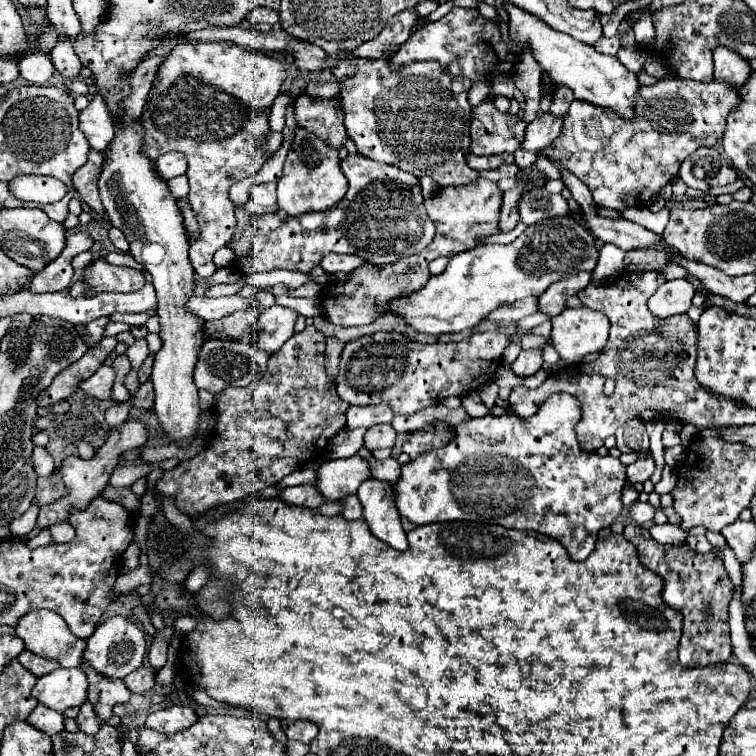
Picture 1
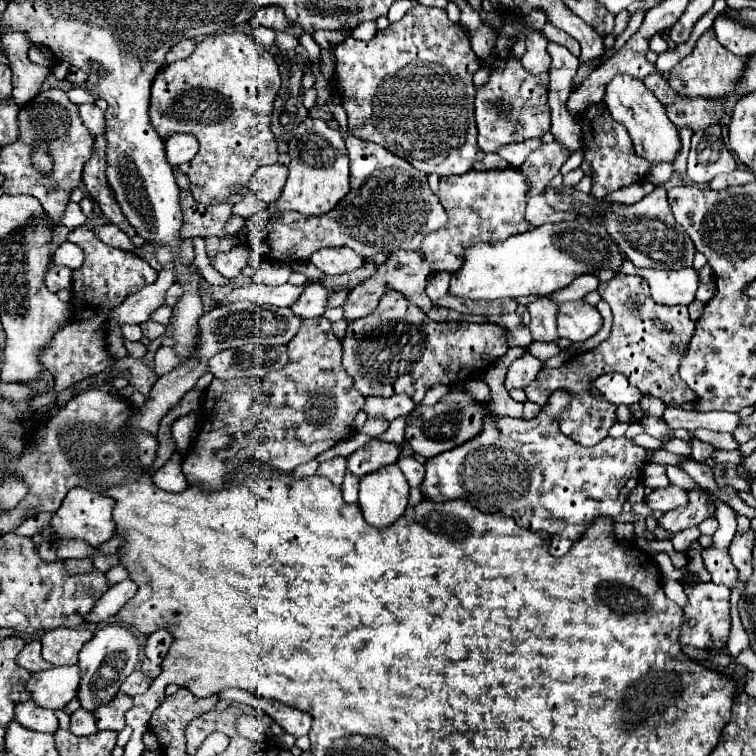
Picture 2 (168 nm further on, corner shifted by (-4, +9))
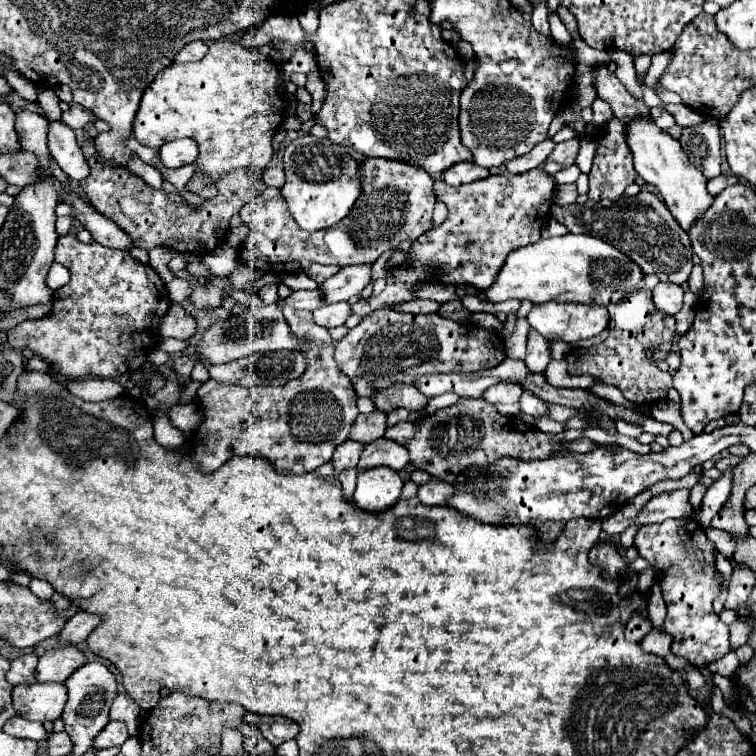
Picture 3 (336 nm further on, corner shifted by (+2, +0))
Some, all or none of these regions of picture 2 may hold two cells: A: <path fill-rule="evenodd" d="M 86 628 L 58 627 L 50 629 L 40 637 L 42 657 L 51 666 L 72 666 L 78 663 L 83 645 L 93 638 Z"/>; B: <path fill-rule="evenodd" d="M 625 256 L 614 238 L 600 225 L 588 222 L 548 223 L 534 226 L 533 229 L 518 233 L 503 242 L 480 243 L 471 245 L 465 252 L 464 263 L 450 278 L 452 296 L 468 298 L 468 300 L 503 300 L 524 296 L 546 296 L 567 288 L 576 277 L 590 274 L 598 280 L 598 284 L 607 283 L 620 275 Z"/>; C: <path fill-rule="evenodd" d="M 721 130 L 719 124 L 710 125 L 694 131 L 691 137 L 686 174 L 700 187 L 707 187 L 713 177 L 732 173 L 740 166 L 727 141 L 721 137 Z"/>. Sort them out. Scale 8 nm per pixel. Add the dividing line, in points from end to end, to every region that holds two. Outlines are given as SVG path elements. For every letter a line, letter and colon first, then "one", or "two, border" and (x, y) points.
A: one
B: one
C: one

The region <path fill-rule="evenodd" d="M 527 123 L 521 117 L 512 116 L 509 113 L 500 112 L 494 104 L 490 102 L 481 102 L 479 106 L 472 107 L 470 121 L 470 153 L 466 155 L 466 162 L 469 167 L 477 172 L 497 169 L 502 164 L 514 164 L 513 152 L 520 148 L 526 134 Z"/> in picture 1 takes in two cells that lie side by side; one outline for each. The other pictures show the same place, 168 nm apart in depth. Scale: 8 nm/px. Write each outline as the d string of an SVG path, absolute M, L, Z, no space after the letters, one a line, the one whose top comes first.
M494 104L472 107L470 153L495 155L513 153L522 145L527 123L521 117L500 112Z
M513 153L495 154L495 155L476 155L467 154L466 162L469 167L474 168L477 172L497 169L502 164L514 164Z

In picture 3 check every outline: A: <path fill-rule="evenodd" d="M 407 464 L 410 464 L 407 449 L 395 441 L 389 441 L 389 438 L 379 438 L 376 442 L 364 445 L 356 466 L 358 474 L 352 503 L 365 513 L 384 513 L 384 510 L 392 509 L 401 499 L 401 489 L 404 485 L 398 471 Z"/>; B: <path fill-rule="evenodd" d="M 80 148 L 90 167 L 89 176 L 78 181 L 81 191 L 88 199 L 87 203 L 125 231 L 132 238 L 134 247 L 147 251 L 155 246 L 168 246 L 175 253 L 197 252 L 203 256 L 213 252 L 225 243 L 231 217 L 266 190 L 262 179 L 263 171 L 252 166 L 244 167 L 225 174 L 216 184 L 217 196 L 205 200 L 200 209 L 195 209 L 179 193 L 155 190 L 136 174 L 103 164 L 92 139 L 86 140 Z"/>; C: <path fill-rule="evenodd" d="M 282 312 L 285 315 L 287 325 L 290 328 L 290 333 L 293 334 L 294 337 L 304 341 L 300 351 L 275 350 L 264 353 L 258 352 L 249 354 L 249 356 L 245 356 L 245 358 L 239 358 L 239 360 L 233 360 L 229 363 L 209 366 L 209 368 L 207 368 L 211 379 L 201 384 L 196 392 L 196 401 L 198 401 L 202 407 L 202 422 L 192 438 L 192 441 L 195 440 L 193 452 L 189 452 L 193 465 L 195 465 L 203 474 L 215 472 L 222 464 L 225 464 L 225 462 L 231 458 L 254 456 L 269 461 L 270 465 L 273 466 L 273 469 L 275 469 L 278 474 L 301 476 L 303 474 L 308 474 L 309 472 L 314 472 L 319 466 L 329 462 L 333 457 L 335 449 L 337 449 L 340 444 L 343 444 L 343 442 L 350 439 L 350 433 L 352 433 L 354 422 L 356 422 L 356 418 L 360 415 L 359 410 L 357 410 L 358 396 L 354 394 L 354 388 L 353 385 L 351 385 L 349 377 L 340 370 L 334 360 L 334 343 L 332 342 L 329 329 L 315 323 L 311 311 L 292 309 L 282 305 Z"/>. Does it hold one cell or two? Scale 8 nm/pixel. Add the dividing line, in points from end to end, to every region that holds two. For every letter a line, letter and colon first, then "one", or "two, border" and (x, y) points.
A: two, border (397, 471), (386, 465), (378, 465), (358, 472)
B: one
C: two, border (300, 351), (305, 362), (303, 371), (297, 377), (280, 385), (246, 386), (211, 379)

